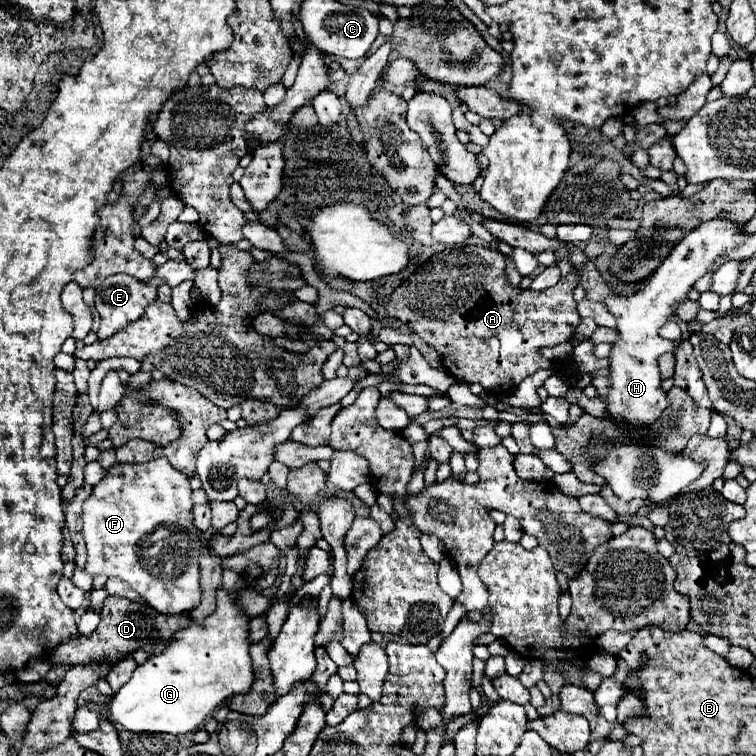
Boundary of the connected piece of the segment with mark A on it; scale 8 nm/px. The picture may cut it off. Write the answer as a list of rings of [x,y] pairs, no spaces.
[[[467,245],[445,249],[419,265],[395,289],[385,309],[435,347],[455,379],[481,383],[489,393],[503,395],[515,391],[537,369],[557,367],[539,355],[539,349],[571,339],[581,319],[573,299],[577,285],[579,273],[573,271],[545,291],[513,289],[505,277],[503,253]]]

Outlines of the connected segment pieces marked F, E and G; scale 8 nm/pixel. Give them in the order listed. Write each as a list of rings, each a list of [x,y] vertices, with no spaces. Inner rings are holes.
[[[167,457],[147,463],[119,463],[107,471],[107,477],[95,485],[89,499],[83,503],[83,537],[87,543],[85,569],[91,575],[115,575],[131,583],[147,603],[159,613],[177,615],[195,609],[201,601],[201,531],[193,525],[193,501],[187,475],[177,471]]]
[[[117,273],[117,275],[107,277],[105,281],[101,281],[95,287],[95,291],[97,291],[97,295],[95,295],[95,307],[97,307],[99,315],[101,315],[101,327],[97,331],[99,339],[109,339],[117,331],[121,331],[125,325],[137,321],[143,315],[145,307],[157,299],[157,287],[141,283],[141,281],[133,279],[127,273]]]
[[[251,563],[243,573],[243,585],[239,585],[231,591],[225,587],[219,587],[217,589],[217,607],[211,615],[205,617],[203,623],[191,621],[185,629],[179,629],[179,633],[175,633],[175,637],[171,639],[171,643],[167,645],[167,649],[163,653],[149,657],[143,665],[139,665],[133,671],[131,681],[125,683],[117,691],[117,695],[109,703],[109,707],[95,705],[95,703],[89,703],[85,707],[77,707],[77,713],[73,719],[73,731],[75,733],[95,731],[99,727],[99,717],[107,717],[105,711],[109,711],[111,719],[115,719],[127,731],[181,735],[181,733],[201,729],[207,715],[213,713],[221,703],[229,701],[233,695],[249,693],[249,689],[253,685],[253,665],[251,665],[251,655],[249,655],[249,645],[251,645],[251,641],[249,641],[249,615],[239,605],[237,595],[245,589],[253,589],[255,579],[259,579],[261,575],[263,575],[263,567]]]

